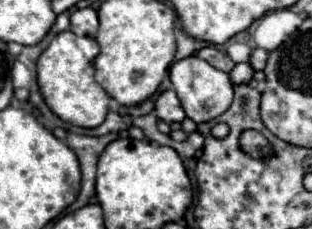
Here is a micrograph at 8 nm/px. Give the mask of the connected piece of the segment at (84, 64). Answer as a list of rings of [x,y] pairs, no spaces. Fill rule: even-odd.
[[[60,32],[50,46],[38,58],[38,86],[50,106],[50,110],[62,120],[82,126],[96,128],[108,114],[110,96],[94,80],[94,60],[100,54],[98,42],[88,36],[74,36],[74,32]]]

